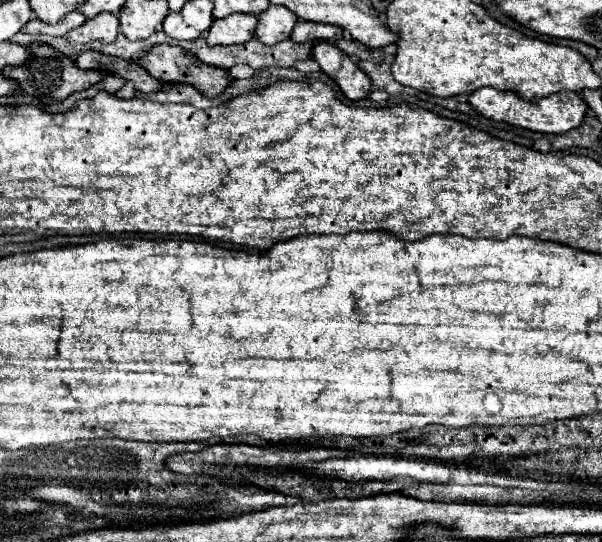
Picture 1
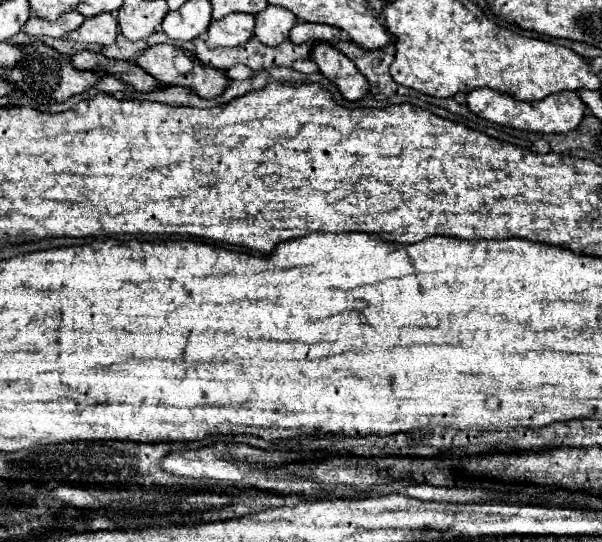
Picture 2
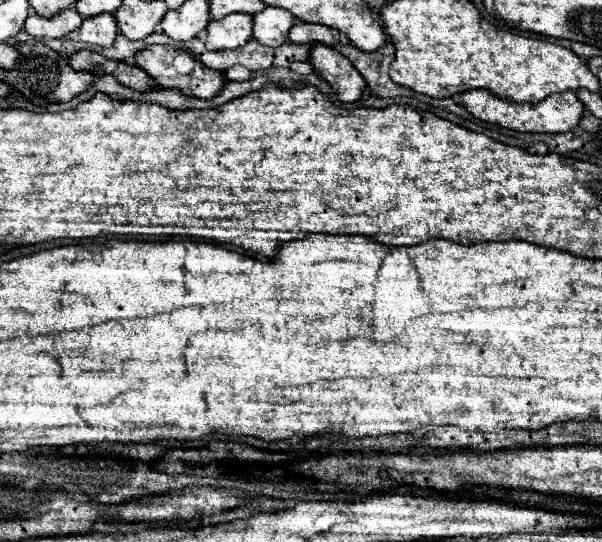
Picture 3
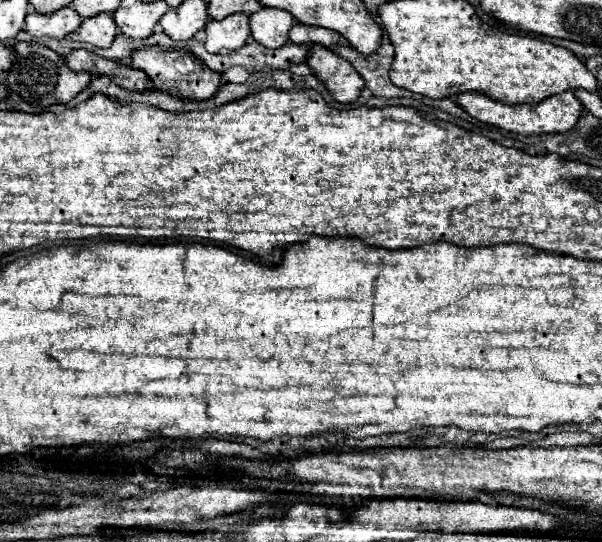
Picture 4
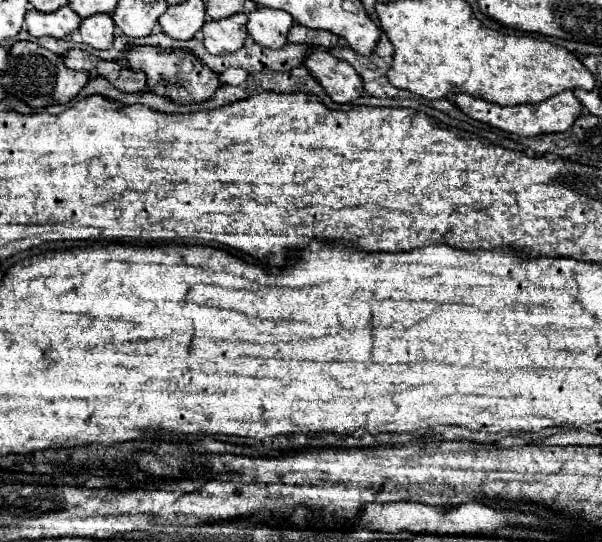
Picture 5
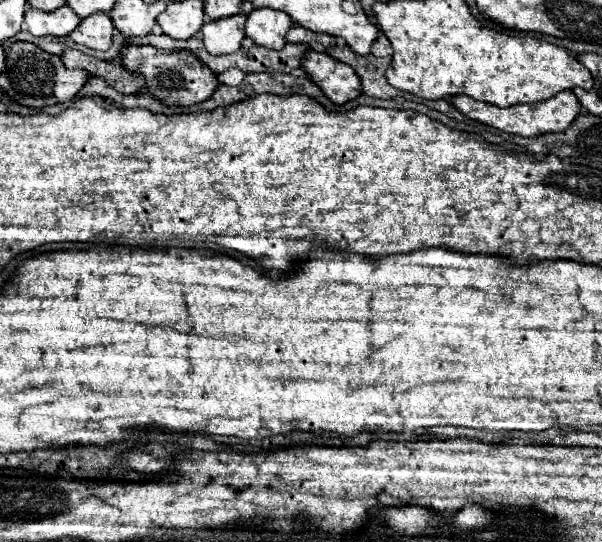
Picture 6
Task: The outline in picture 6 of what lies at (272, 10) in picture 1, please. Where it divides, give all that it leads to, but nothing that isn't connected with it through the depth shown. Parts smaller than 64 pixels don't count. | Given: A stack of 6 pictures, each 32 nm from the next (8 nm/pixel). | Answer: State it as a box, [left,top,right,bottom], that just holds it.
[246,10,292,50]

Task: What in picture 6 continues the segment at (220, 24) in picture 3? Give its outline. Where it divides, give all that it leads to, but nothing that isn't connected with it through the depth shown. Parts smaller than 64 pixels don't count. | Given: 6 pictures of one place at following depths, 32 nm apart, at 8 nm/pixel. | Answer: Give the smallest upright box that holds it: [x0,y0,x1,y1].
[200,14,244,54]

